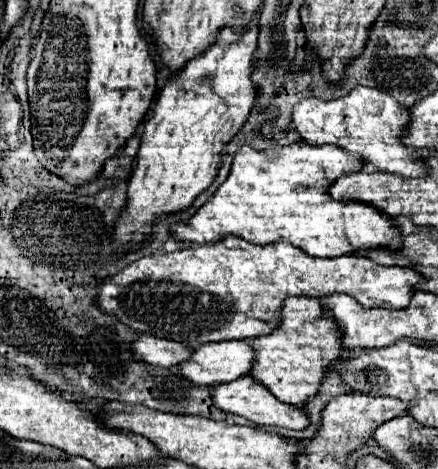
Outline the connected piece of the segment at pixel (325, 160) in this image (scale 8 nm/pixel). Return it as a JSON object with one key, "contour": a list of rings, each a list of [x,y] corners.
{"contour":[[[304,141],[284,145],[284,147],[270,147],[264,151],[258,151],[250,145],[242,145],[236,155],[234,163],[230,167],[230,173],[226,181],[218,187],[218,191],[204,203],[188,223],[176,223],[170,227],[170,235],[188,241],[188,243],[210,243],[220,241],[224,235],[232,233],[238,237],[244,237],[252,243],[272,243],[272,241],[288,241],[294,247],[302,249],[304,253],[310,253],[314,257],[338,257],[338,255],[352,255],[362,249],[374,249],[374,247],[390,247],[398,249],[400,233],[392,225],[390,217],[382,211],[376,211],[370,205],[362,205],[356,201],[334,201],[328,195],[330,183],[334,183],[344,173],[354,173],[362,169],[362,159],[358,159],[352,153],[346,153],[344,149],[334,149],[334,145],[318,145],[312,147]]]}

